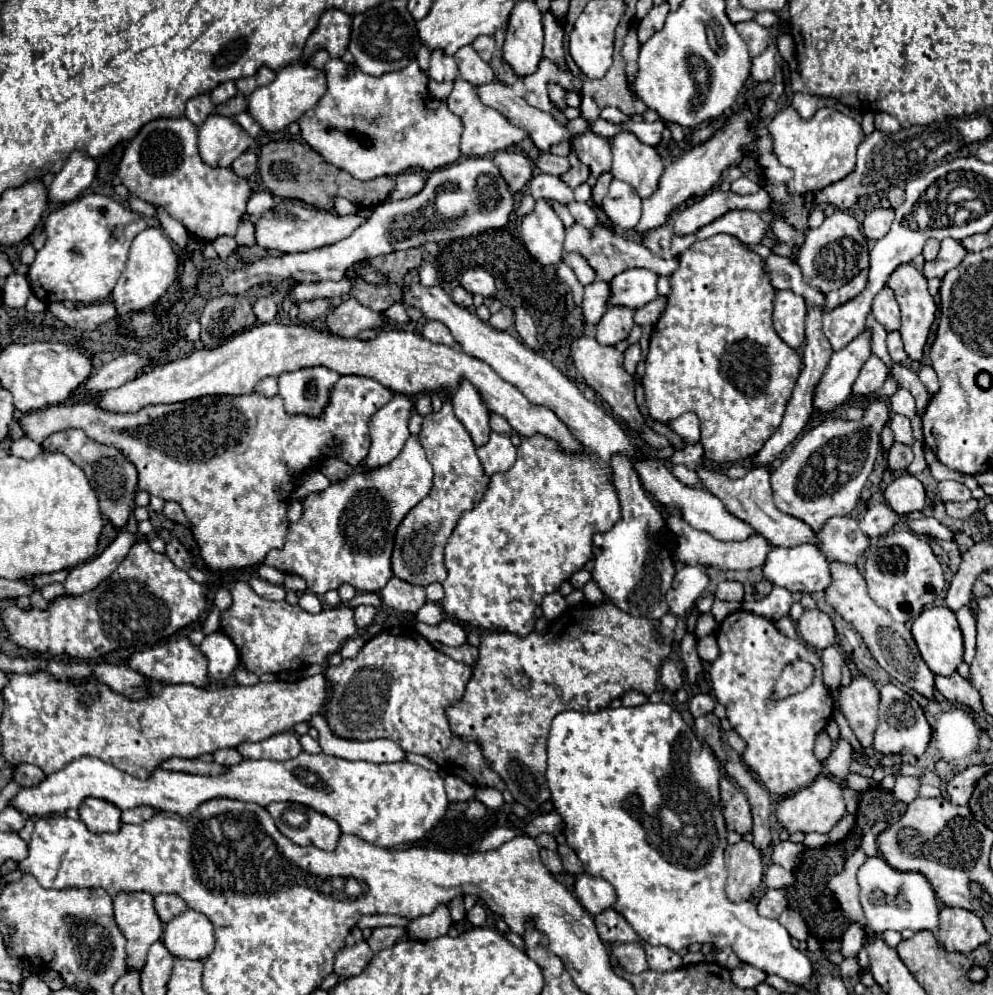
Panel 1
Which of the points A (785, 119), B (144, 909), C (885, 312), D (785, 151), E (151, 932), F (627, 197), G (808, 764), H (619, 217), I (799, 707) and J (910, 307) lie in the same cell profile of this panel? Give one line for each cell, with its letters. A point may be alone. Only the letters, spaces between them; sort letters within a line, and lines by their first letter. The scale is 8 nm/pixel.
A D
B E
C
F H
G I
J

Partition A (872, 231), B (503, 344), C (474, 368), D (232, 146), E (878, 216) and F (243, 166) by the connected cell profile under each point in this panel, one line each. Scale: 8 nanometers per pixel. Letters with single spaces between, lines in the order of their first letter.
A E
B
C
D
F

